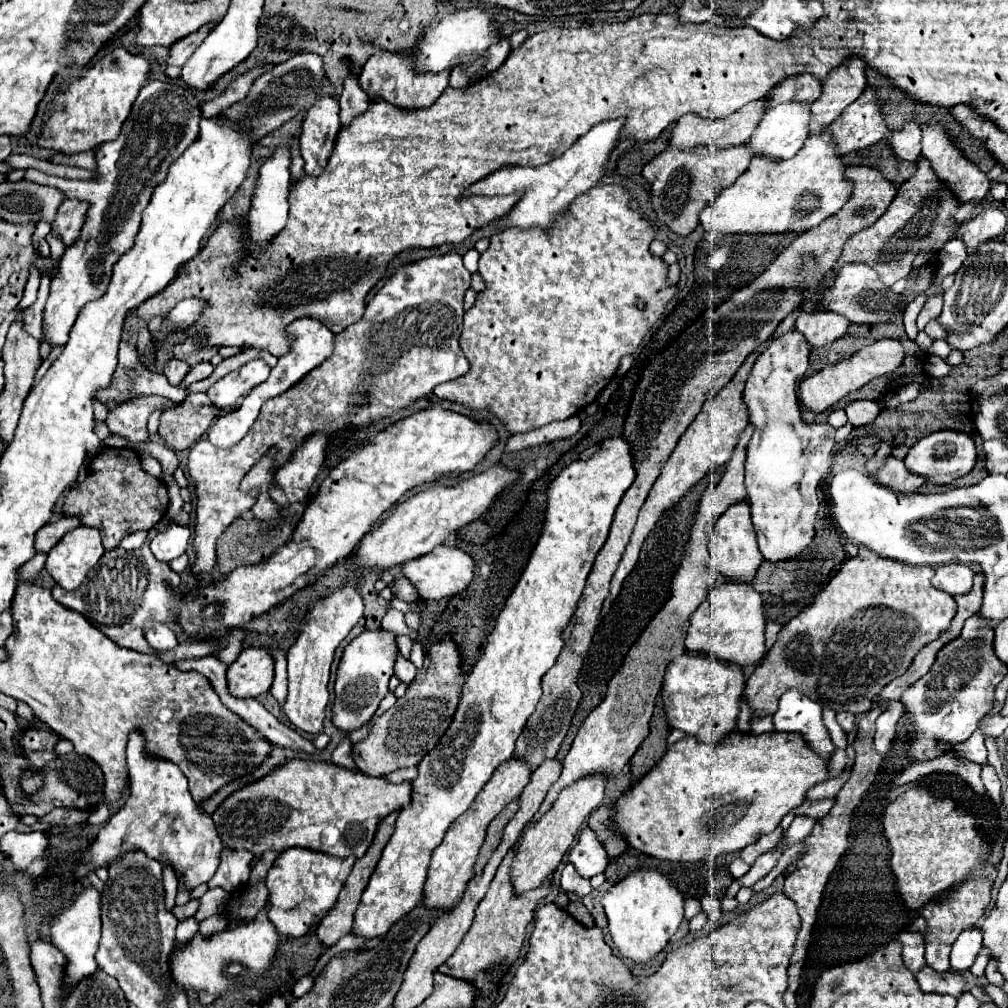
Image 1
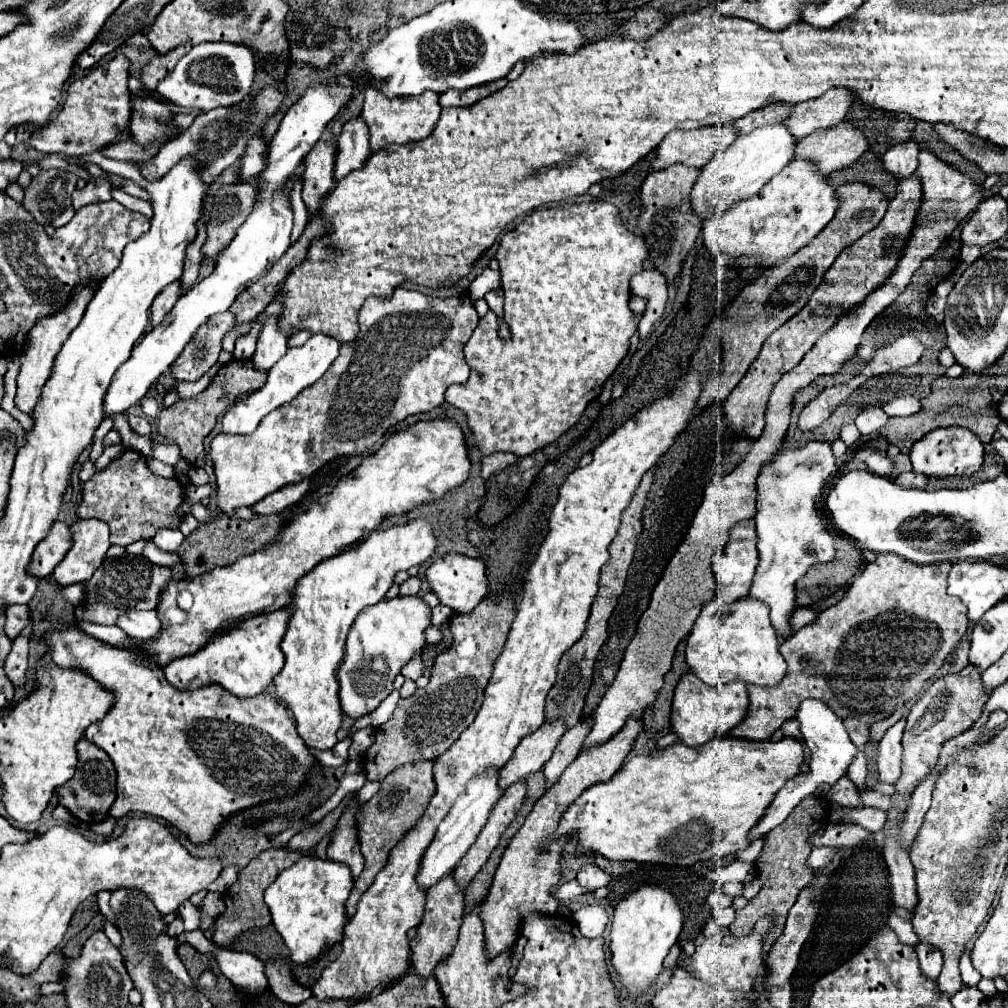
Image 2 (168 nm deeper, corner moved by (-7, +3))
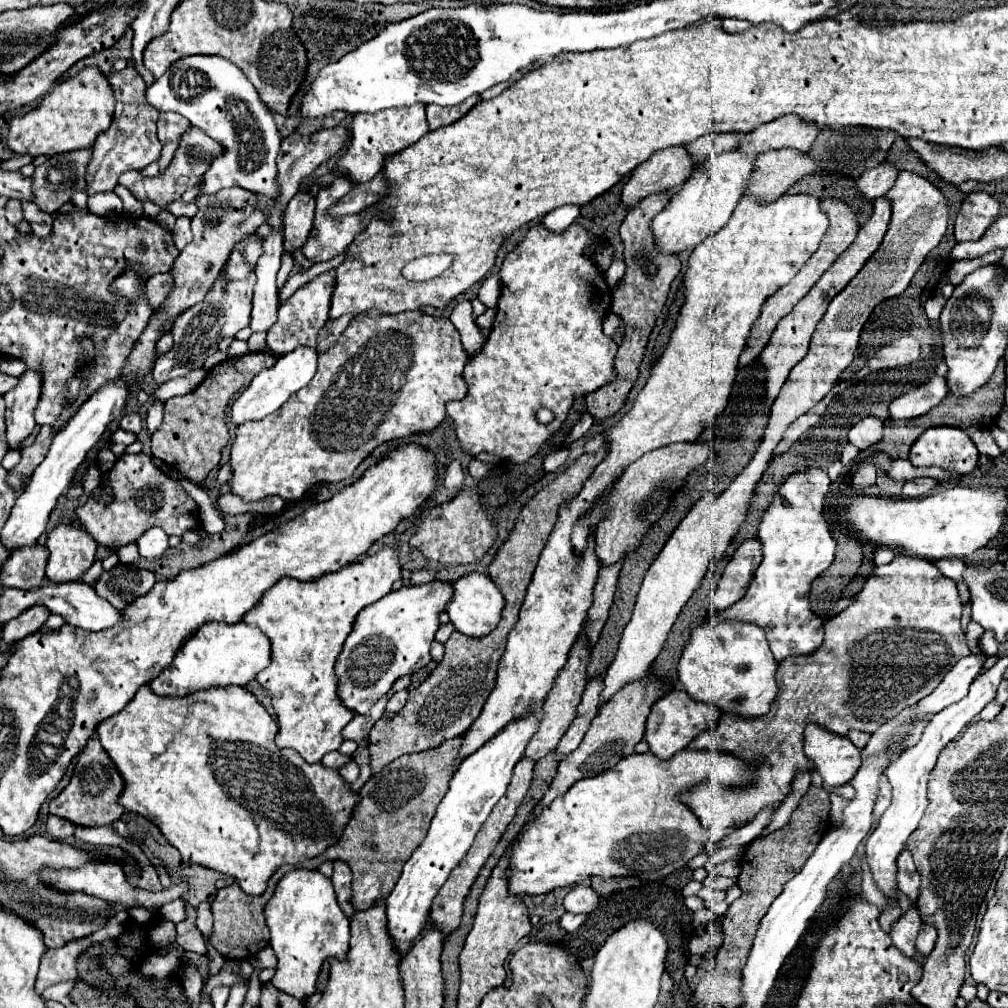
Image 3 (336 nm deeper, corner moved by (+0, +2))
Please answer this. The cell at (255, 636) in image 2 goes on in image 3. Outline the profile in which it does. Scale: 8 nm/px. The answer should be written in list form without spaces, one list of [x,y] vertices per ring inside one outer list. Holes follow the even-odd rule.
[[[206,621],[184,645],[178,649],[174,661],[150,683],[150,689],[158,695],[184,697],[200,689],[214,685],[248,685],[254,677],[270,663],[270,641],[268,637],[246,623],[218,623]]]

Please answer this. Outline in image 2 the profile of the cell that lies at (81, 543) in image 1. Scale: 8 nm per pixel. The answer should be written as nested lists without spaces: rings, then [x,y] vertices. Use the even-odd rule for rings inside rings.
[[[79,520],[71,526],[71,532],[73,546],[63,562],[53,570],[53,578],[61,586],[83,584],[91,580],[111,546],[109,528],[101,520]]]

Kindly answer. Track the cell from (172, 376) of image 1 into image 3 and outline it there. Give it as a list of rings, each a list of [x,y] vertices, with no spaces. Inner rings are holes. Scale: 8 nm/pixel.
[[[254,270],[250,273],[248,281],[228,281],[228,285],[224,285],[218,277],[212,283],[212,287],[208,289],[204,301],[200,301],[192,309],[184,311],[176,319],[176,325],[172,329],[174,347],[166,355],[156,359],[156,365],[152,369],[154,381],[160,385],[160,383],[166,383],[170,379],[184,377],[194,369],[200,369],[204,365],[204,361],[218,351],[218,343],[224,337],[232,337],[240,329],[248,327],[250,311],[252,311],[254,285],[256,285]]]

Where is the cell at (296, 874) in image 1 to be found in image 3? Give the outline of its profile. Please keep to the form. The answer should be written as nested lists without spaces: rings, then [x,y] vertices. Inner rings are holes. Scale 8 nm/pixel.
[[[294,869],[286,873],[280,879],[276,893],[268,901],[264,913],[270,927],[270,947],[278,959],[278,969],[272,977],[272,983],[276,989],[304,1003],[316,993],[316,979],[322,963],[330,957],[340,961],[346,959],[350,921],[336,901],[332,881],[320,871],[308,869]]]

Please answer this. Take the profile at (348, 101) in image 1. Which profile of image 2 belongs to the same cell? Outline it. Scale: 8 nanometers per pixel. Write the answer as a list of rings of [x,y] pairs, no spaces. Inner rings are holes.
[[[355,116],[349,122],[345,122],[343,132],[339,136],[335,180],[347,176],[351,170],[361,168],[369,154],[371,154],[371,148],[369,148],[367,124],[363,124],[361,116]]]

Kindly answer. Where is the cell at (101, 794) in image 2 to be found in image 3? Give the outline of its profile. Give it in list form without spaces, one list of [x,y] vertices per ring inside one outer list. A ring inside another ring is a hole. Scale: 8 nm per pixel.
[[[92,737],[78,757],[78,765],[74,769],[68,787],[50,801],[50,813],[64,817],[74,825],[82,825],[82,827],[100,827],[114,823],[124,813],[124,807],[118,803],[122,789],[124,789],[124,779],[118,773],[114,761],[108,757],[100,741]]]

